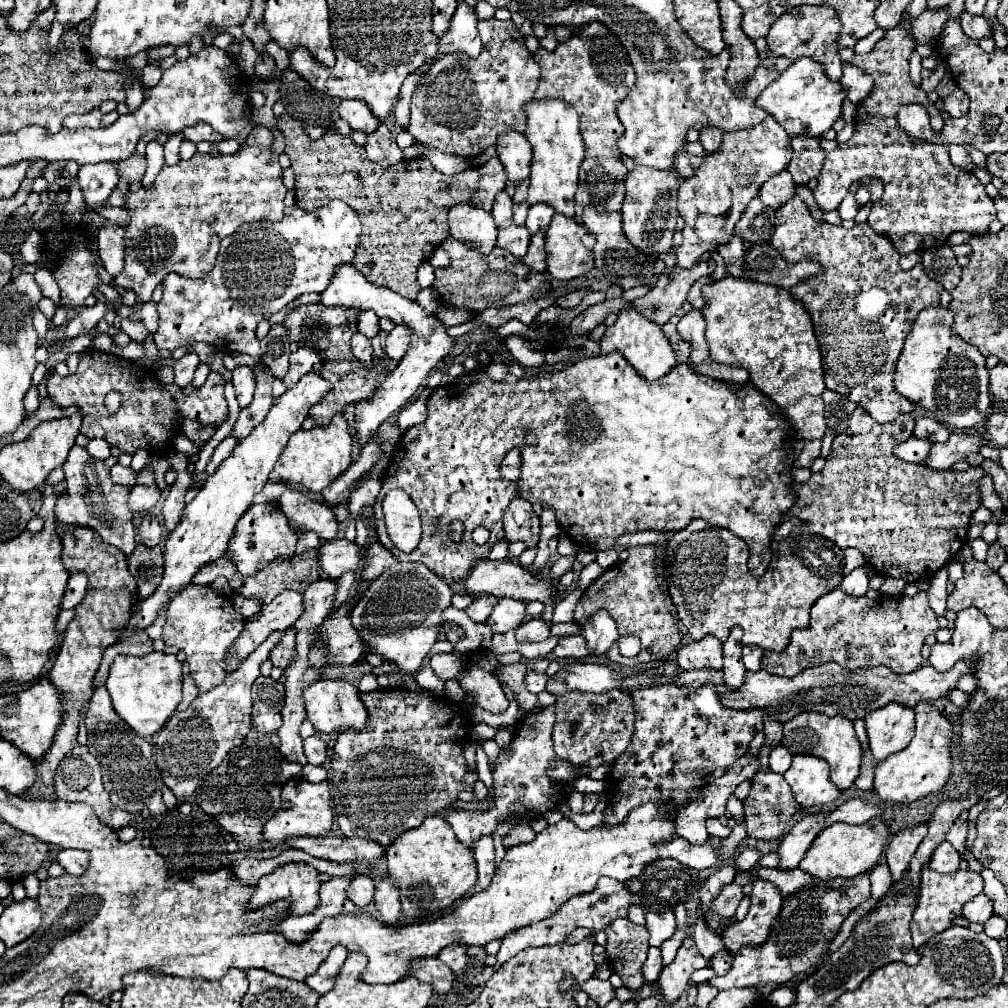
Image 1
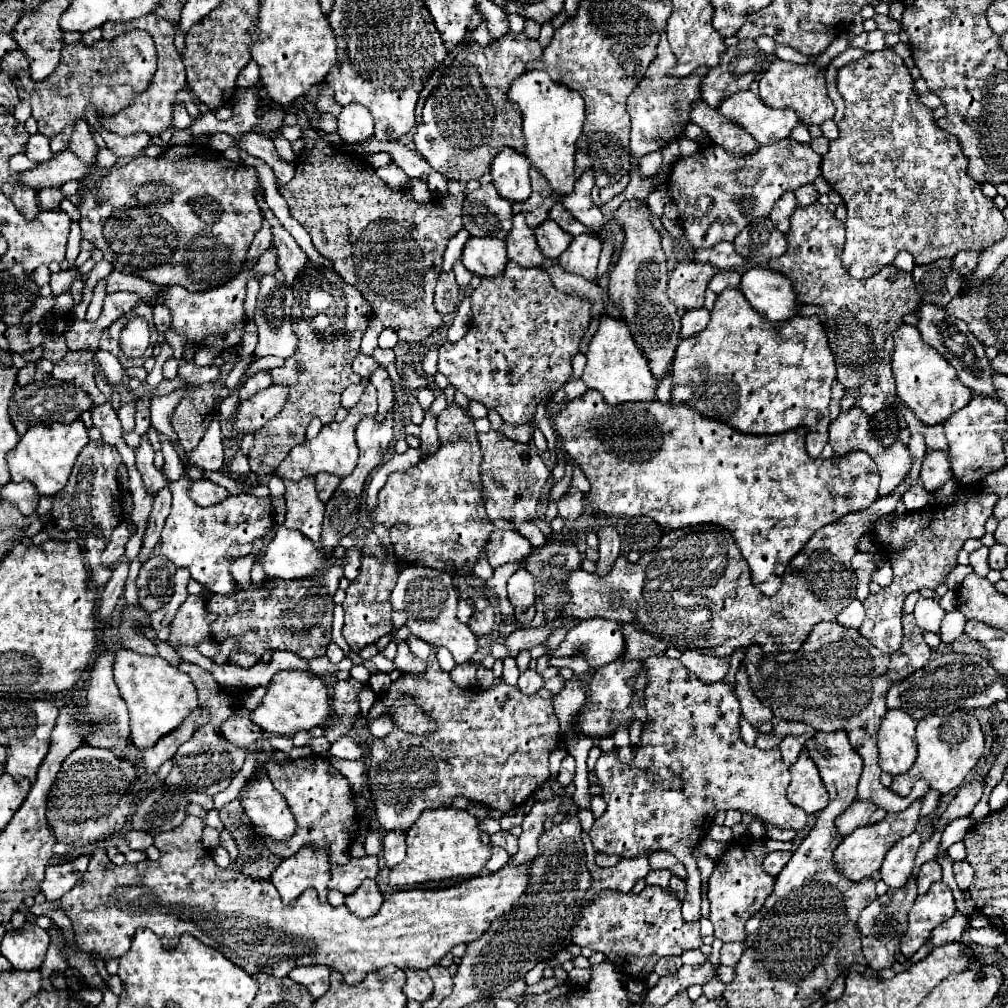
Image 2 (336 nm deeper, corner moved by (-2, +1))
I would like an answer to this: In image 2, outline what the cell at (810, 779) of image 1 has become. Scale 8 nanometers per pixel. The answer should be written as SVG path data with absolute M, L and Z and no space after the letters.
M802 750L798 762L790 766L792 782L788 786L788 800L794 806L800 806L806 814L816 814L828 804L826 788L820 780L818 768L814 766L812 758Z

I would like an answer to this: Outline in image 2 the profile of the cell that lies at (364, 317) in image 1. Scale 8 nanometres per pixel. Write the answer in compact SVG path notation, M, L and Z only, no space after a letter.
M368 382L360 402L348 412L346 420L330 422L330 424L322 426L320 434L314 440L306 440L304 444L290 450L290 454L284 458L284 462L276 468L276 476L288 478L288 480L300 480L304 476L316 476L318 472L328 472L328 474L346 478L358 462L358 446L354 440L354 430L356 430L356 424L360 422L360 418L366 414L376 414L376 390L374 390L372 382Z

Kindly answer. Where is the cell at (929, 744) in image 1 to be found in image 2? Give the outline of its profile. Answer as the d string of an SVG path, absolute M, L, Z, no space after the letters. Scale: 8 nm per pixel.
M955 710L948 716L930 715L922 718L916 728L916 738L918 738L916 762L908 772L894 776L890 784L890 790L896 792L898 796L906 796L916 780L926 780L932 790L948 794L950 790L962 784L962 780L976 766L984 750L984 734L980 730L980 724L970 711L966 710Z

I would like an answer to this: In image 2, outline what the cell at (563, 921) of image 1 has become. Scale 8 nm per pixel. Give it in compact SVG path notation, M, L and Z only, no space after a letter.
M646 886L640 894L620 894L616 890L602 890L596 894L596 898L582 908L580 918L572 928L572 944L588 946L606 954L618 972L642 982L650 972L654 972L660 958L700 948L702 936L698 924L682 920L680 902L670 890Z

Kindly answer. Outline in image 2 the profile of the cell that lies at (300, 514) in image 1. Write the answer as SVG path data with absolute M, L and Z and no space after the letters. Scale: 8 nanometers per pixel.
M306 476L298 482L284 480L286 484L286 520L284 524L300 530L310 540L318 542L322 536L324 504L318 500L314 490L314 478Z

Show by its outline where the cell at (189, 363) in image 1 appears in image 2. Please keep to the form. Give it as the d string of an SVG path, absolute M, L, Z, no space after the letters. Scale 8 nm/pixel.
M188 362L178 368L178 376L186 380L186 384L206 384L206 382L216 382L220 378L220 368L214 366L196 366L194 362Z

